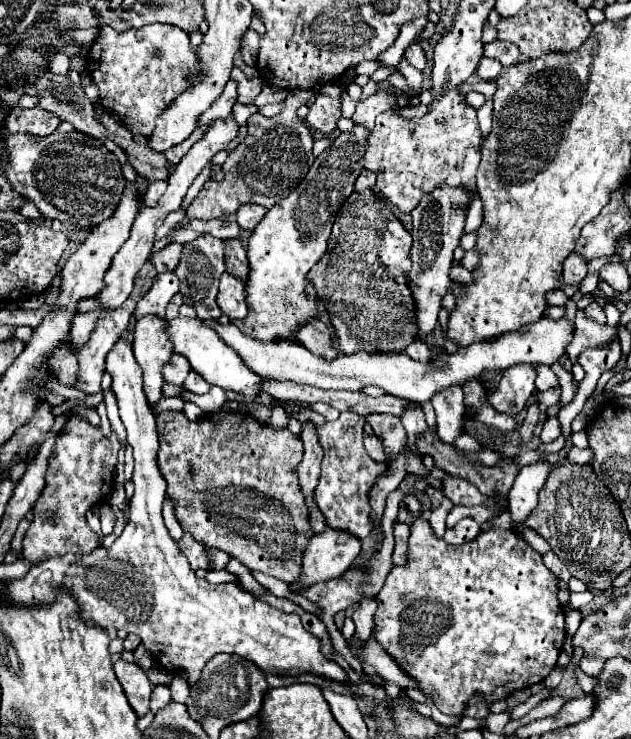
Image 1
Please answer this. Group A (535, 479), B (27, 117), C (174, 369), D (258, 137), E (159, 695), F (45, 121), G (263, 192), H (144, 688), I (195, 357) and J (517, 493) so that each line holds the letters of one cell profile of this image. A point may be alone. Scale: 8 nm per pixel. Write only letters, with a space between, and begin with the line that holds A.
A J
B F
C
D G
E
H
I

